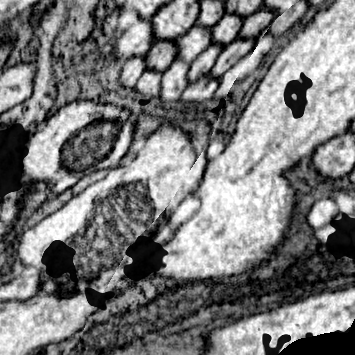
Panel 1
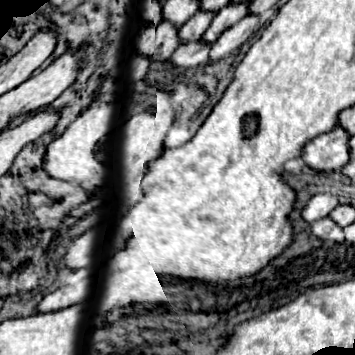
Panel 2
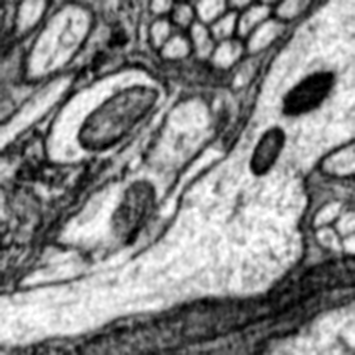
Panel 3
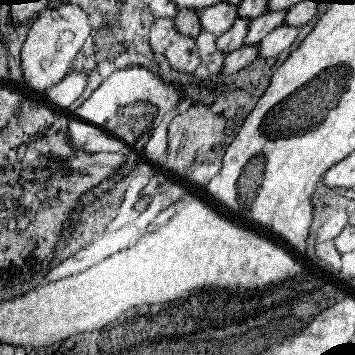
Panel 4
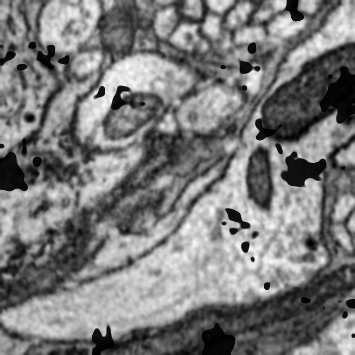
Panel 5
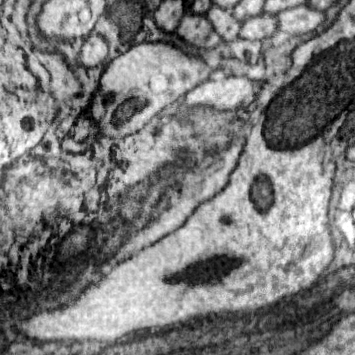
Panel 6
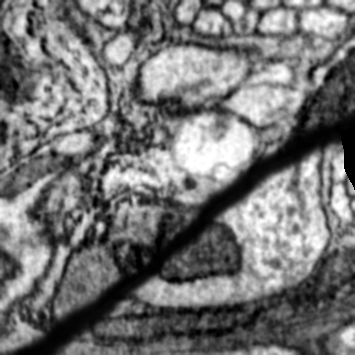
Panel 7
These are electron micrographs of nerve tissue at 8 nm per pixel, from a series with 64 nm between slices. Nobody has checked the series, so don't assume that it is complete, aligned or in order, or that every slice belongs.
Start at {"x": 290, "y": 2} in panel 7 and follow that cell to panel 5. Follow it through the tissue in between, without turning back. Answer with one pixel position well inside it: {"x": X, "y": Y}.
{"x": 277, "y": 5}

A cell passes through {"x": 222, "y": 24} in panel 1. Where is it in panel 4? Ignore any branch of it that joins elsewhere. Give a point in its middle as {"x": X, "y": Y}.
{"x": 255, "y": 4}

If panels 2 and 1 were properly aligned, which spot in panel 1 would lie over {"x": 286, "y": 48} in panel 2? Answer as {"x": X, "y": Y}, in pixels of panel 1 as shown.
{"x": 312, "y": 58}

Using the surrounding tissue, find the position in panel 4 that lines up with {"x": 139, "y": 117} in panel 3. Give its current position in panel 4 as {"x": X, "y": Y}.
{"x": 141, "y": 135}

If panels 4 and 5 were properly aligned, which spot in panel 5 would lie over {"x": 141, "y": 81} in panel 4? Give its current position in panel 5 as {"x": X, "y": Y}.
{"x": 143, "y": 76}

